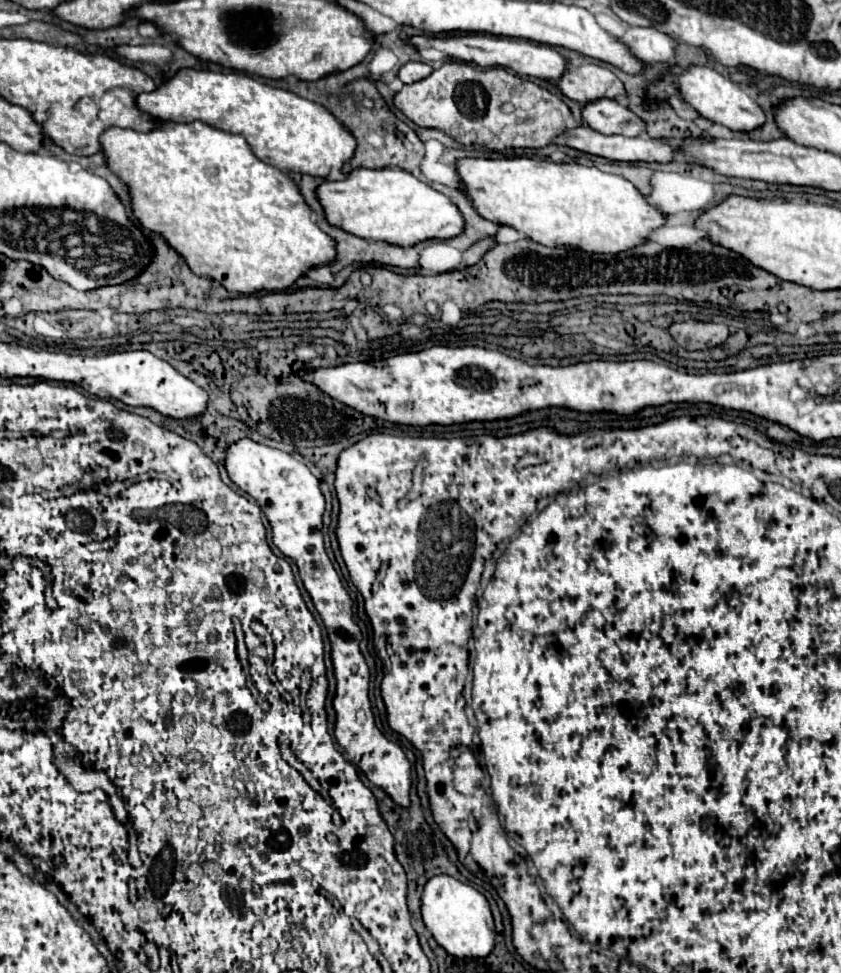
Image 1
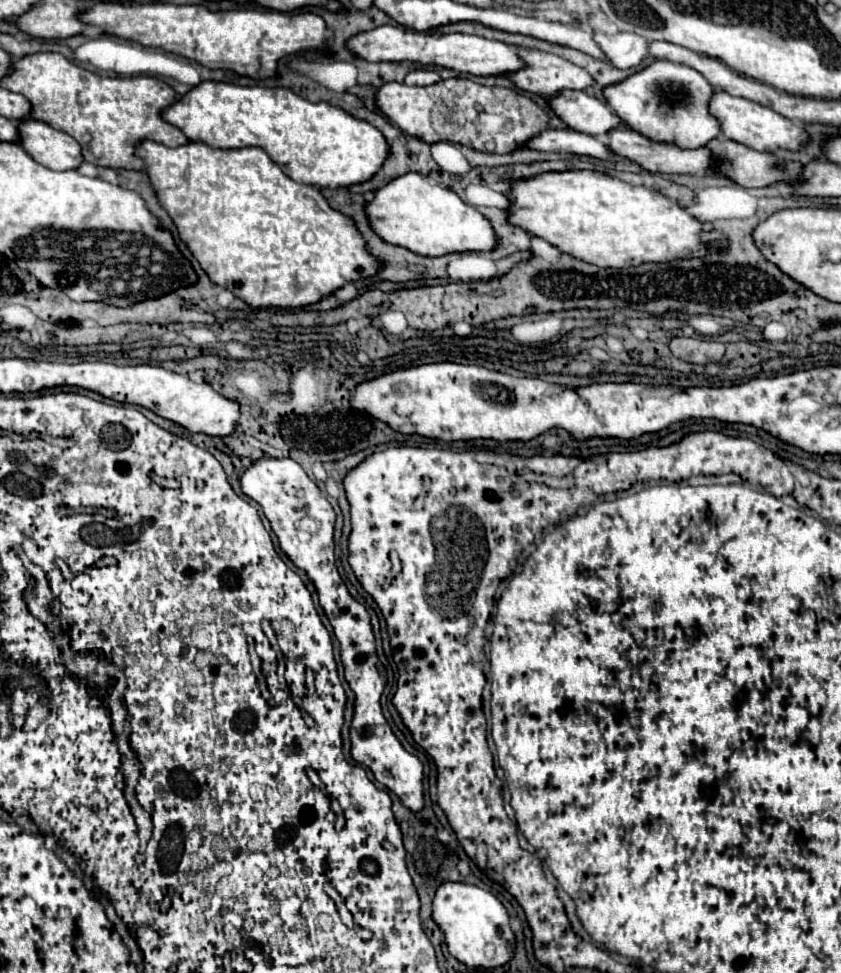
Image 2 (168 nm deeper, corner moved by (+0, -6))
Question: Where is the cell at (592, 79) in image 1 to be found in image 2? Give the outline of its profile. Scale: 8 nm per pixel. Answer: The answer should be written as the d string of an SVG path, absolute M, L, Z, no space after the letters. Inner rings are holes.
M517 50L519 54L523 54L523 58L527 58L527 70L511 74L511 80L527 92L555 98L563 90L587 90L595 84L593 76L587 70L575 66L565 58L543 54L541 50Z

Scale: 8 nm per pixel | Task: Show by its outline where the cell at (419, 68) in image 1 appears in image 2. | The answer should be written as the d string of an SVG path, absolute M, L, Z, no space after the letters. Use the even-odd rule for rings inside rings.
M411 70L407 76L405 76L405 84L407 86L429 86L429 84L435 84L439 82L439 74L435 70Z

